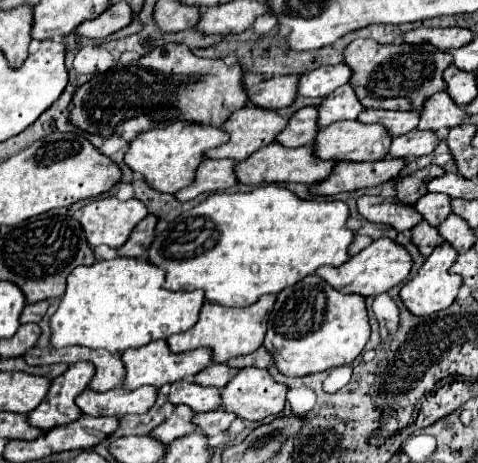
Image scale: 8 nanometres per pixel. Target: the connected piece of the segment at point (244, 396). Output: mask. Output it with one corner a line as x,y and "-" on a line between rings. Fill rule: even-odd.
242,368
224,388
222,388
222,404
226,410
238,414
244,420
254,420
260,422
268,416
278,416
284,410
286,404
286,394
288,386
276,382
268,370
262,368

